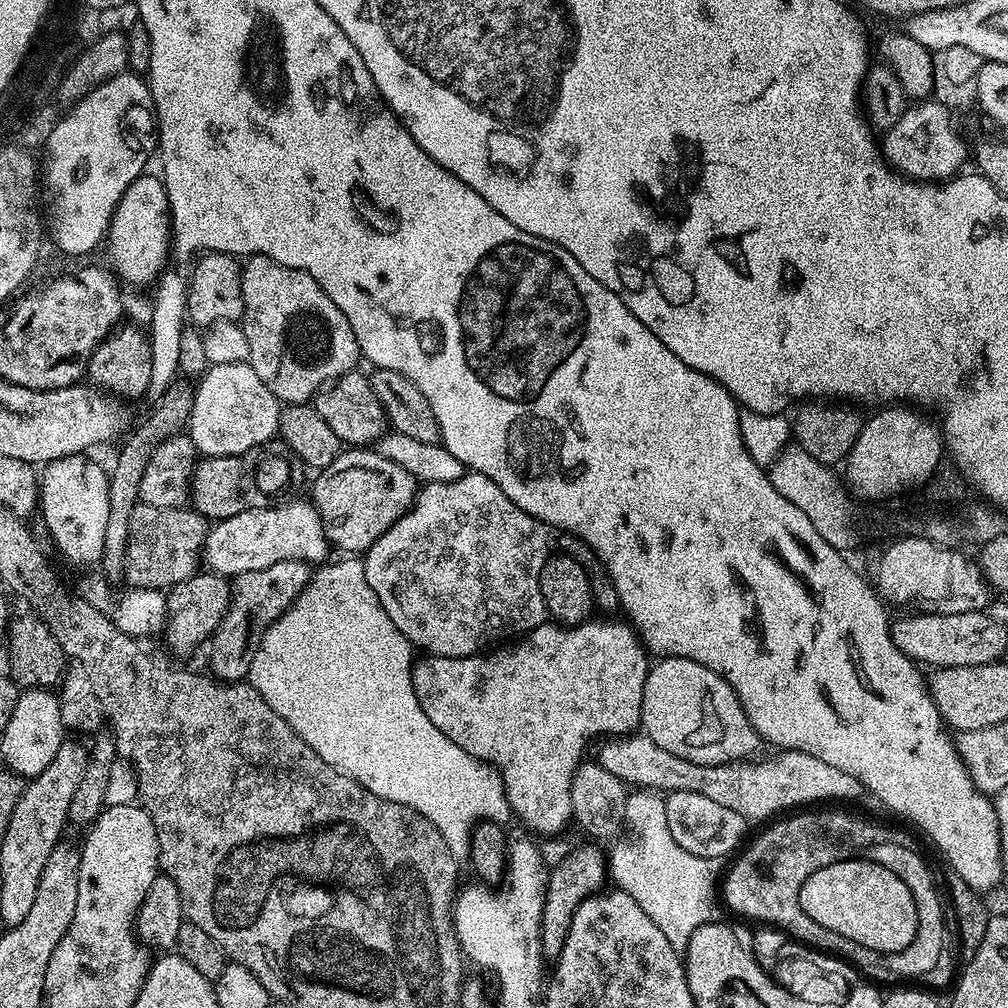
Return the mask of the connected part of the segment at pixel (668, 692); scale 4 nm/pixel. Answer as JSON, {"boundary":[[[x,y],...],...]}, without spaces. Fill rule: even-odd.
{"boundary":[[[665,656],[657,659],[648,669],[646,690],[642,690],[642,718],[640,728],[643,735],[649,736],[662,750],[678,754],[699,764],[735,764],[755,757],[762,741],[754,726],[746,718],[732,687],[714,670],[702,666],[685,656]]]}

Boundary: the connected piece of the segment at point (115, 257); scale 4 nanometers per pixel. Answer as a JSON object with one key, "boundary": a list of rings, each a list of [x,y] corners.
{"boundary":[[[159,175],[139,176],[118,202],[112,215],[110,244],[115,275],[128,284],[155,285],[170,260],[172,218],[168,214],[168,195]]]}

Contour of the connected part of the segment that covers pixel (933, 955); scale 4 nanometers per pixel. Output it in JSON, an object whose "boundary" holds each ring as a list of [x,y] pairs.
{"boundary":[[[898,840],[880,842],[879,845],[882,848],[892,848],[892,852],[884,852],[884,856],[870,856],[870,858],[876,864],[886,867],[886,870],[895,872],[898,878],[906,883],[911,897],[914,898],[915,913],[918,914],[918,930],[915,931],[915,938],[910,946],[906,946],[902,951],[878,952],[856,942],[856,948],[860,948],[860,960],[851,960],[851,965],[863,971],[861,973],[865,977],[879,983],[894,982],[898,977],[908,978],[920,974],[924,974],[926,978],[931,977],[939,964],[954,964],[953,955],[945,950],[946,918],[948,919],[945,903],[943,906],[931,870],[914,849]]]}

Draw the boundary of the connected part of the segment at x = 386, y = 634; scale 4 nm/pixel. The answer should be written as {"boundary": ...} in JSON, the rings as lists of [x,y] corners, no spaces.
{"boundary":[[[333,559],[331,562],[317,567],[312,573],[312,581],[298,594],[296,601],[266,630],[266,634],[254,654],[254,662],[248,671],[247,683],[258,690],[258,694],[268,703],[270,710],[274,710],[274,714],[282,717],[300,735],[302,742],[306,742],[306,746],[310,746],[310,750],[314,750],[314,754],[318,754],[318,758],[322,758],[322,762],[326,762],[342,774],[354,778],[354,782],[358,782],[366,790],[370,790],[370,794],[378,794],[378,798],[398,802],[402,806],[413,808],[418,814],[422,814],[434,825],[438,834],[442,834],[442,838],[446,838],[446,846],[450,846],[452,857],[458,862],[467,861],[472,830],[477,824],[487,822],[504,826],[507,825],[507,820],[513,819],[512,807],[508,805],[500,773],[492,765],[466,754],[466,750],[462,750],[462,746],[458,746],[453,740],[446,738],[446,734],[442,734],[442,730],[438,730],[438,726],[434,726],[434,722],[430,722],[430,718],[426,718],[426,710],[422,710],[412,685],[414,649],[411,642],[404,637],[402,630],[398,630],[398,626],[394,626],[394,622],[390,622],[390,614],[386,614],[382,602],[378,602],[378,594],[374,594],[374,590],[370,590],[370,582],[366,582],[363,559],[340,559],[344,560],[334,561],[335,559]]]}

